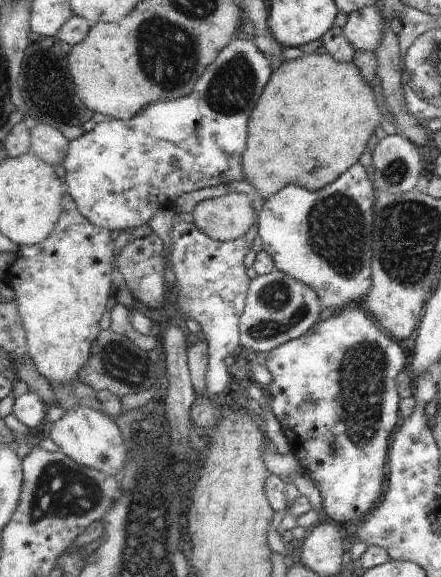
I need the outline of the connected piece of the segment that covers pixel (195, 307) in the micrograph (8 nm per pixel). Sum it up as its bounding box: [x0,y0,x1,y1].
[169,220,252,399]

